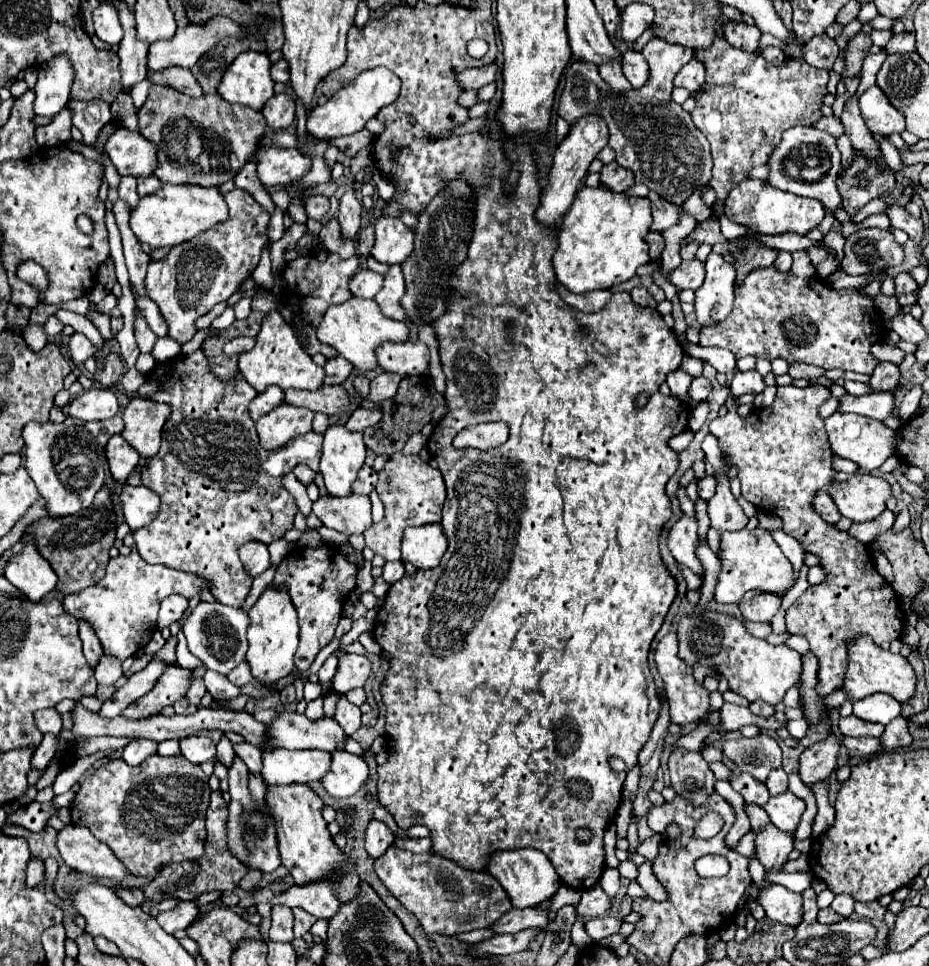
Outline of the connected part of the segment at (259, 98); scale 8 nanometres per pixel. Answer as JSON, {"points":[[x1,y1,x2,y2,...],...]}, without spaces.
{"points":[[244,51,224,73,218,93,228,103,238,103,254,111,262,111,264,103,274,95,270,77,270,59,266,53]]}

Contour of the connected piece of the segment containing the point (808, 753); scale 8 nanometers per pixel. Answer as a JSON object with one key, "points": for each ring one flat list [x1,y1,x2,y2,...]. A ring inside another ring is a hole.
{"points":[[834,733,834,735,828,735,824,741,818,741,808,749,804,749,804,753,800,755,802,781,810,785,814,781,828,779,830,773,836,769,840,747,842,747,842,741]]}

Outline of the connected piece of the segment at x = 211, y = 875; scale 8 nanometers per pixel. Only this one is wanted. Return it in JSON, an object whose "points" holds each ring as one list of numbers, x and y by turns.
{"points":[[212,791,210,797,210,807,206,813,206,829,208,829,208,841,206,841,206,855,200,861,184,861,184,863,172,863,166,865,160,871,160,877,156,877,156,881,140,887,140,889,120,889,118,897,136,907,148,899,156,899,156,901,164,901,170,897,182,899,182,901,192,901,194,897,202,895,202,893,210,893,210,891,220,891,220,893,232,893,240,879,248,873,248,865,244,861,240,861,228,847,228,805,222,799,222,791]]}

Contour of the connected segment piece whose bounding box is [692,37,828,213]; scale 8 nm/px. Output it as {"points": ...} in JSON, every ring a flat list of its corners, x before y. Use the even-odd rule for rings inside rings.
{"points":[[716,37,716,45,712,45,712,49,696,49,694,53,706,65,706,83,698,93,694,93,694,97,698,99,698,105,692,111,692,119,694,119,694,125,702,129,702,133,706,135,712,147,714,169,712,169,710,187,716,193,716,203,712,207,716,213,716,209,724,205,728,193,742,179,746,179,754,167,770,159,772,151,778,147,782,133,786,129,796,125,816,125,822,119,822,105,824,105,824,97,828,95,828,89,826,89,828,71,812,67,804,61,792,61,792,59,786,59,780,67,774,67,774,65,768,65,762,55,756,55,756,53,752,55,740,49,732,49,732,45,728,45,722,37]]}

